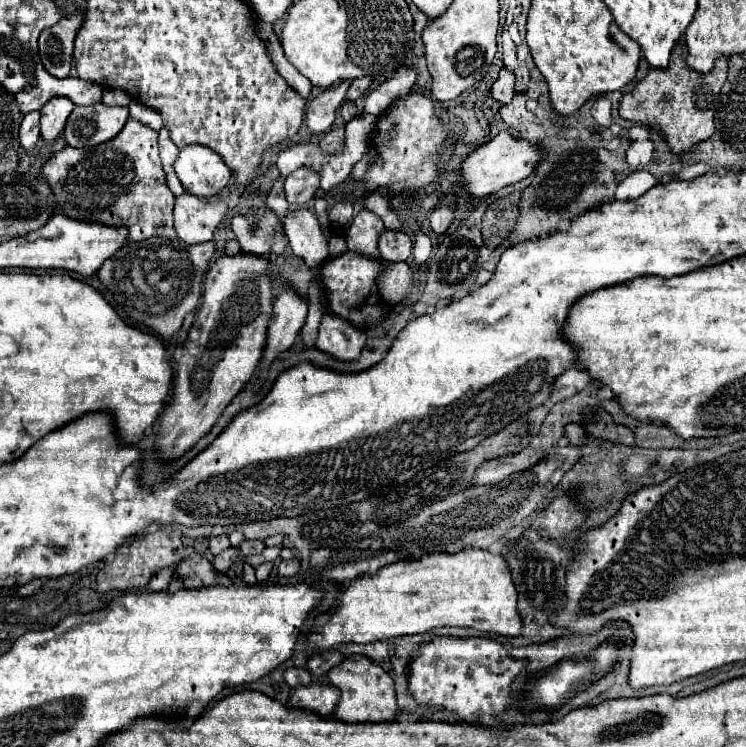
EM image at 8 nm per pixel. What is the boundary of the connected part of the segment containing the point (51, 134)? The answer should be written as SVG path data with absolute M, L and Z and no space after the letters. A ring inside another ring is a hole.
M54 98L48 104L44 104L44 108L40 110L40 114L42 114L40 136L46 142L58 138L58 134L66 126L66 120L68 120L72 108L74 108L74 104L70 104L70 100L66 100L66 98Z

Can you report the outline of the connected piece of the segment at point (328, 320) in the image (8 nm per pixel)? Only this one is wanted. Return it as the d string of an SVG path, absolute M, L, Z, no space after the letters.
M324 314L314 348L334 356L340 362L354 362L360 358L364 344L366 344L364 330L354 328L332 314Z

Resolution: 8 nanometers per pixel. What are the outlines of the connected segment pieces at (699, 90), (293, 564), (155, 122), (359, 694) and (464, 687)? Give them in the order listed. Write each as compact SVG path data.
M680 40L674 46L672 56L670 56L670 64L664 70L652 68L628 94L622 96L620 116L624 120L632 120L632 122L638 122L638 124L644 124L644 126L650 126L650 128L658 128L664 134L664 138L666 138L668 146L672 148L672 152L680 154L684 150L690 150L696 142L708 140L712 136L712 132L714 132L714 102L720 94L720 88L726 80L726 74L728 74L728 60L724 56L720 56L716 60L716 66L708 74L700 74L700 72L692 70L686 64L686 44L682 44L682 40Z
M292 558L292 560L282 560L278 572L280 572L280 576L288 578L288 576L294 576L298 572L298 568L300 568L300 560Z
M132 100L128 108L130 108L130 116L132 118L136 118L136 120L148 124L148 126L152 126L154 130L160 130L164 126L164 118L162 118L162 114L158 110L148 108L148 106L144 106L144 104L136 102L136 100Z
M348 656L342 664L334 666L328 672L328 680L334 688L340 690L340 702L334 708L334 718L342 722L390 722L398 712L396 696L394 696L394 682L384 672L380 664L364 656Z
M434 638L416 650L410 662L410 690L422 704L440 706L458 718L494 716L510 704L510 684L526 662L506 654L506 646L488 638Z

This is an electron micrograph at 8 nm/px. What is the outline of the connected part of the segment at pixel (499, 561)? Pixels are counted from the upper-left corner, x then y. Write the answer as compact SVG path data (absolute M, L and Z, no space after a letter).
M462 550L456 554L430 554L420 560L406 560L398 564L390 564L390 568L378 570L374 576L362 576L354 580L340 596L338 606L330 614L322 614L316 624L318 632L308 636L310 650L332 648L342 642L368 644L376 640L388 640L406 634L424 634L432 628L440 626L458 626L458 628L474 628L482 632L496 632L502 636L518 636L522 632L522 624L518 624L514 584L510 584L510 572L506 572L506 562L500 554L492 554L488 550Z

